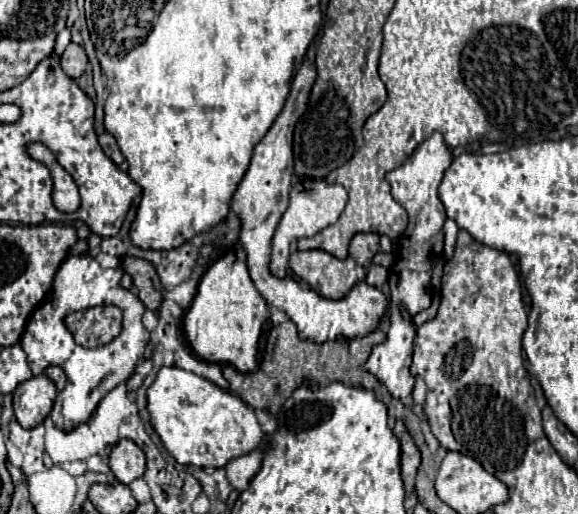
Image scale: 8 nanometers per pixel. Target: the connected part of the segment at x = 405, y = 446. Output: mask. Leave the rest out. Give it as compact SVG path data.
M394 429L396 437L400 439L402 445L402 481L404 481L404 489L406 493L414 491L414 481L418 475L418 467L420 467L420 451L414 445L414 441L410 439L410 433L406 429Z

